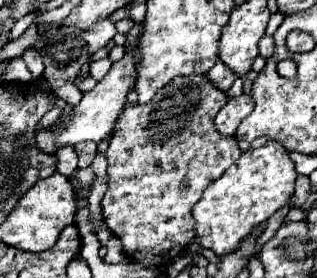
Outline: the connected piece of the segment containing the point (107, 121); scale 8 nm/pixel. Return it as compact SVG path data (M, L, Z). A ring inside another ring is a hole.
M134 24L134 28L126 34L126 56L112 64L110 72L96 84L94 90L90 90L82 96L82 102L60 122L60 126L56 130L46 128L46 130L36 134L36 144L40 146L42 152L56 152L56 148L60 148L60 146L76 146L82 140L100 142L100 140L112 136L114 122L118 120L120 110L126 106L126 96L136 86L138 66L140 66L138 46L140 46L140 34L142 32L144 32L144 26Z

